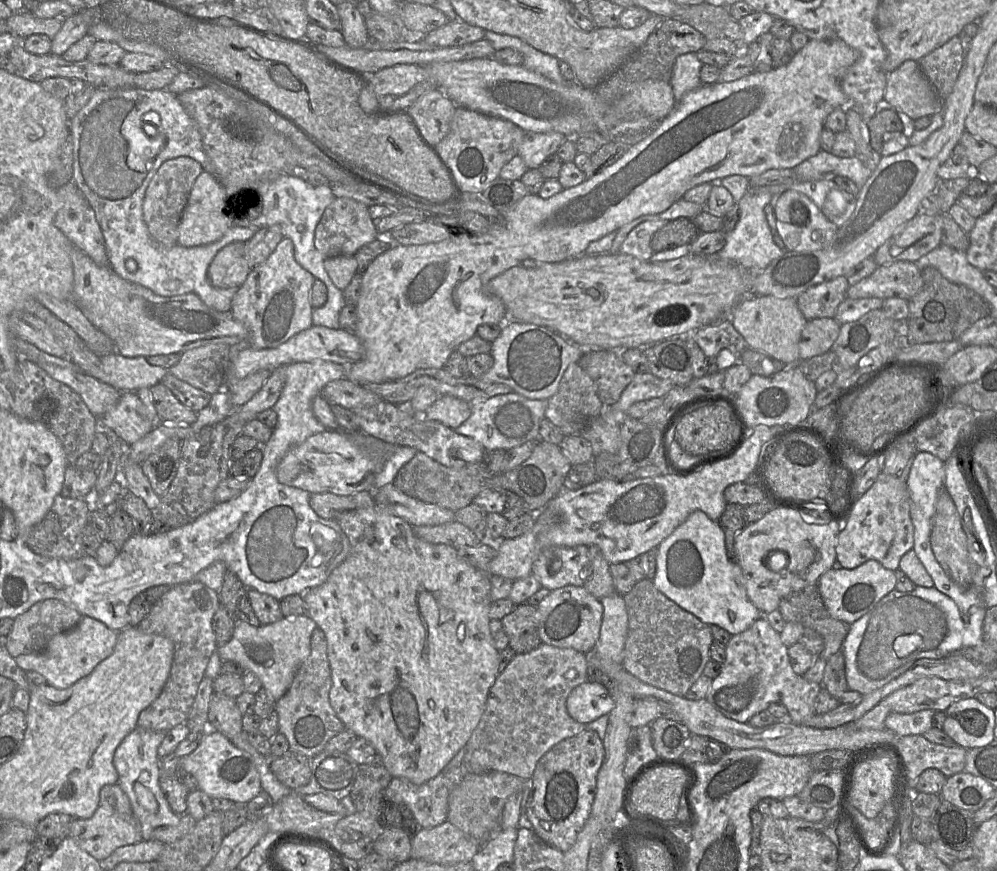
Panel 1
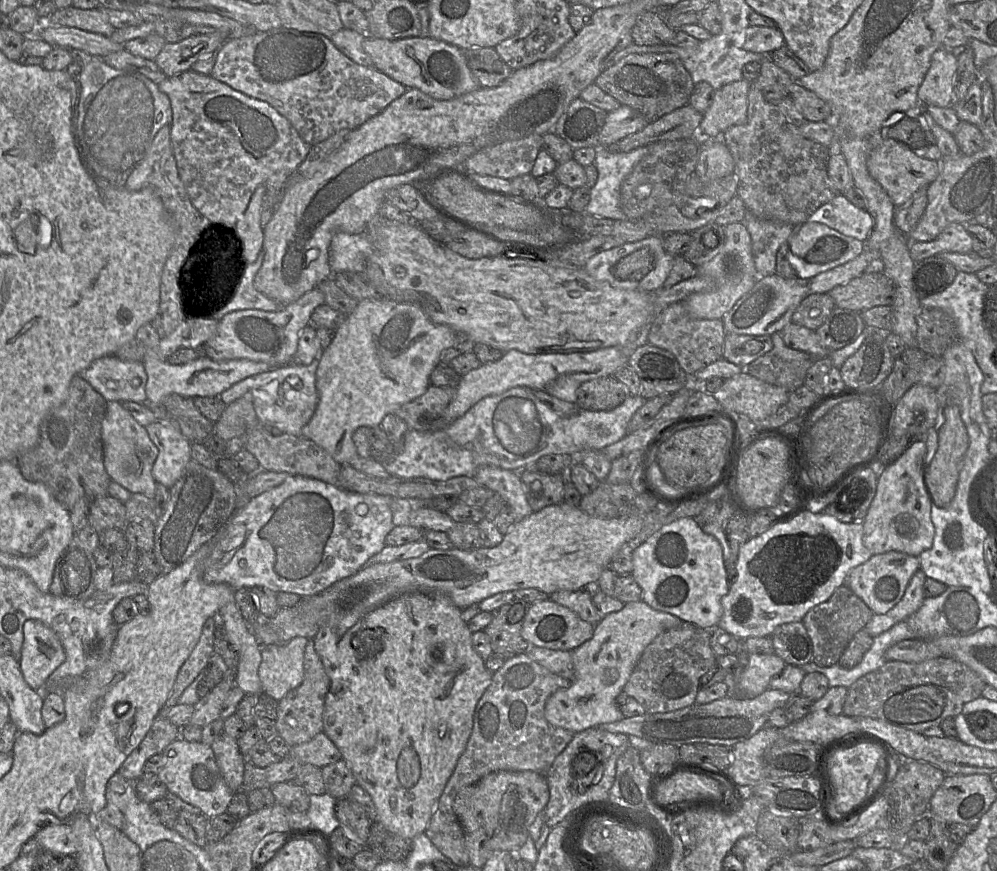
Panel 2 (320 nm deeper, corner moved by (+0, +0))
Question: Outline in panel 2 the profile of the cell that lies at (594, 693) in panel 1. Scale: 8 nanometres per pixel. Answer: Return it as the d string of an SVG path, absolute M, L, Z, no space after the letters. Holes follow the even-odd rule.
M643 600L627 603L620 611L608 614L595 625L592 638L571 651L574 665L572 684L569 688L558 689L547 699L544 709L546 720L555 727L574 733L604 723L623 720L625 717L617 707L616 697L623 691L644 650L658 635L681 627L683 623L676 616L651 608Z

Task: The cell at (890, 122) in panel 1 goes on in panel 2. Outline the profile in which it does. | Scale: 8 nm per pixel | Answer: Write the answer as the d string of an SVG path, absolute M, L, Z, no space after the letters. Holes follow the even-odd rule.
M922 110L906 111L905 116L891 126L886 140L893 140L911 150L935 145L935 139L922 116Z

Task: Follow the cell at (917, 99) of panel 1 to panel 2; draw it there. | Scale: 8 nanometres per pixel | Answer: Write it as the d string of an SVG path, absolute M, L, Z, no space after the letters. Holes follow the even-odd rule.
M945 47L933 53L930 67L918 89L920 104L942 108L951 105L957 61L957 55Z

